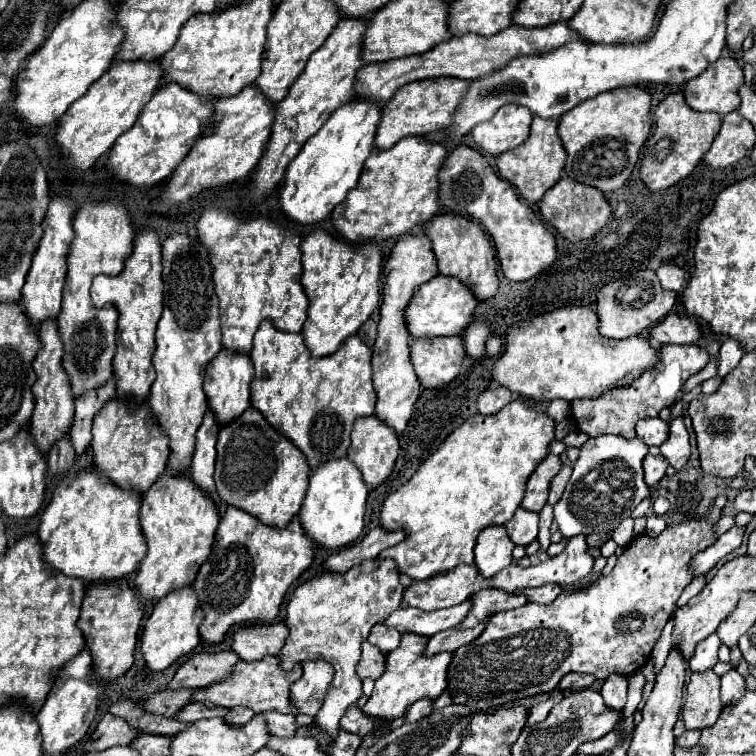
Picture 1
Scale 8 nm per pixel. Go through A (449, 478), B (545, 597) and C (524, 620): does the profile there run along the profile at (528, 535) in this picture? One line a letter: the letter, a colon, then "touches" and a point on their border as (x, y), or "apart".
A: touches (511, 516)
B: apart
C: apart

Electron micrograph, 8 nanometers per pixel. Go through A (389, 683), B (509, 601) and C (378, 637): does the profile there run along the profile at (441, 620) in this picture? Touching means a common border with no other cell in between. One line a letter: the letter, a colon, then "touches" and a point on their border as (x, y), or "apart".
A: touches (415, 634)
B: touches (466, 613)
C: touches (391, 627)

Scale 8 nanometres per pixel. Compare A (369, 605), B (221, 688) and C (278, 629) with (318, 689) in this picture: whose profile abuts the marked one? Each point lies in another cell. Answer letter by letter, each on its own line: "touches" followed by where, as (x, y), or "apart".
A: touches (330, 682)
B: touches (289, 690)
C: apart

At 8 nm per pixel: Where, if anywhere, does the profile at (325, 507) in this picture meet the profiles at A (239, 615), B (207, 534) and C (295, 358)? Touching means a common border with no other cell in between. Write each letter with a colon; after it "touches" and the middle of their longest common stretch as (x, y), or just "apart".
A: touches (306, 531)
B: apart
C: touches (329, 459)

